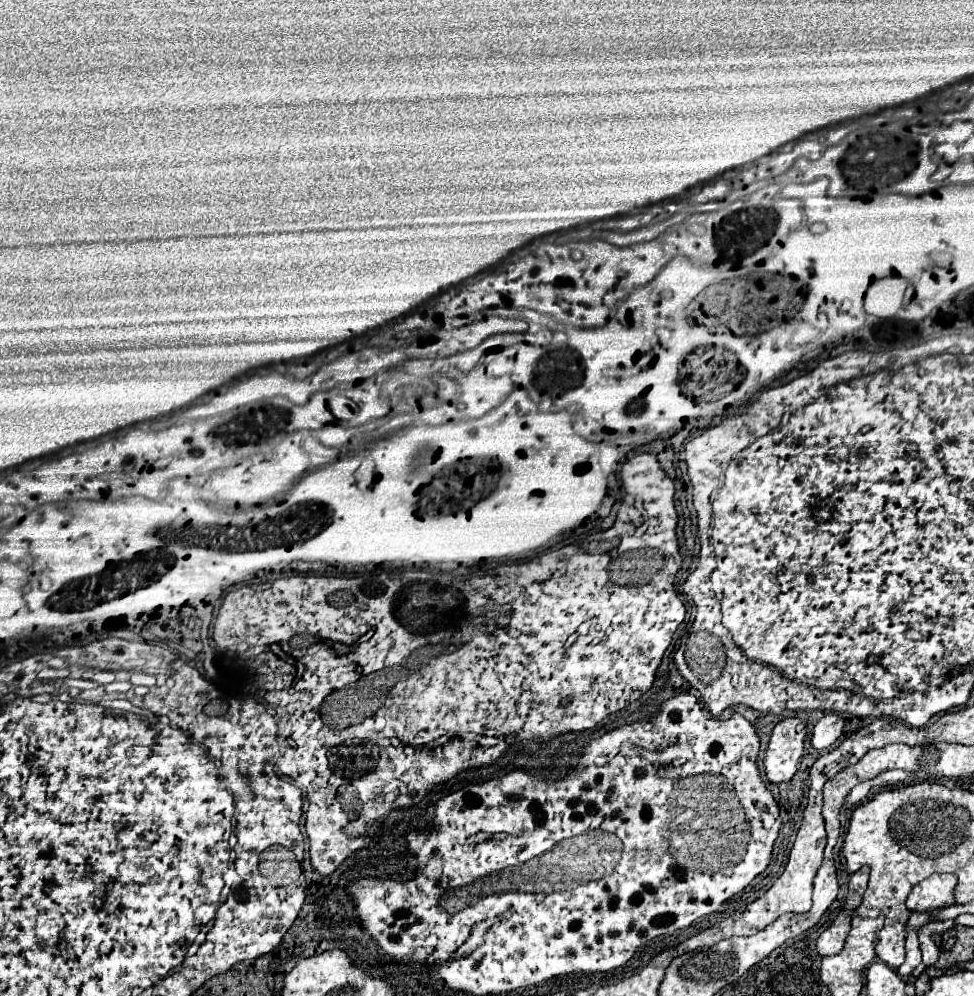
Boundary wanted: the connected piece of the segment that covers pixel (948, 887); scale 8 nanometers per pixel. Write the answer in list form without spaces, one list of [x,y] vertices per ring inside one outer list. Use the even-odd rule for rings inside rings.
[[[935,873],[911,889],[907,907],[911,911],[931,911],[945,905],[955,905],[957,877],[951,873]]]

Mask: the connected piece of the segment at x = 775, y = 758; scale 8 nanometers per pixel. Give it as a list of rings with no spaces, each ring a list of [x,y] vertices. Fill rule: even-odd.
[[[787,717],[775,725],[765,751],[765,775],[771,783],[789,781],[795,775],[805,735],[805,723],[797,717]]]

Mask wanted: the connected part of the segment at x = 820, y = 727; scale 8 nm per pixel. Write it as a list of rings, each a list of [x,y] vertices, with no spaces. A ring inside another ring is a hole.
[[[825,715],[817,721],[817,725],[813,727],[813,737],[811,737],[811,745],[815,749],[825,749],[831,747],[843,733],[843,717],[841,715]]]

